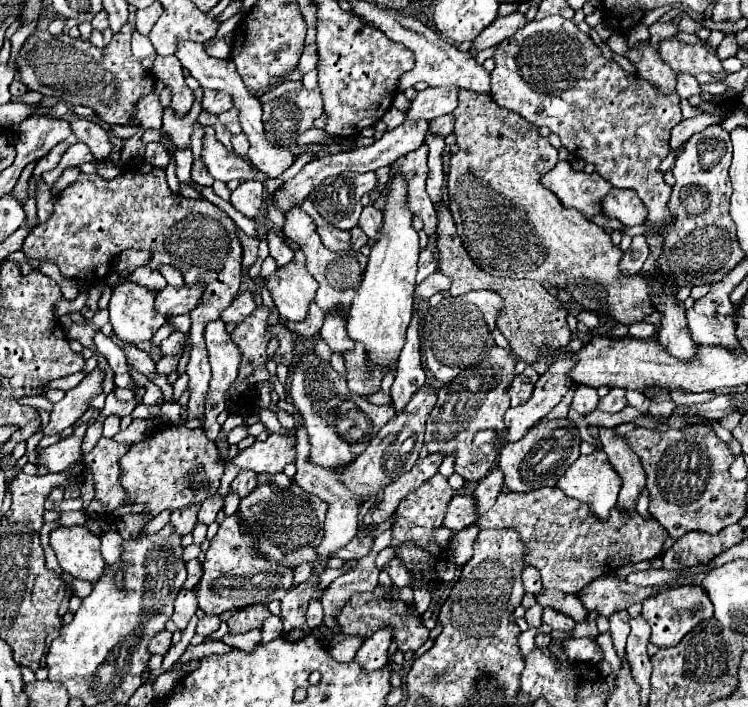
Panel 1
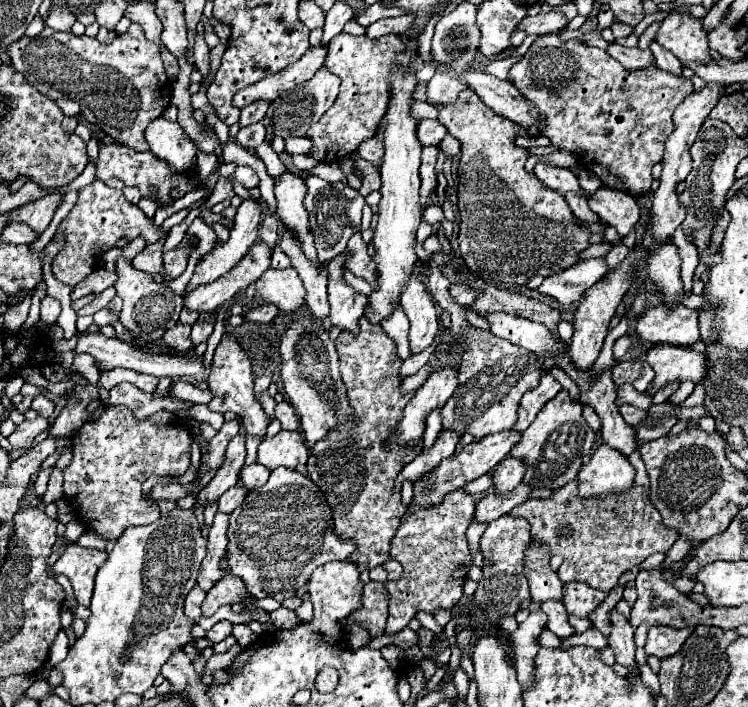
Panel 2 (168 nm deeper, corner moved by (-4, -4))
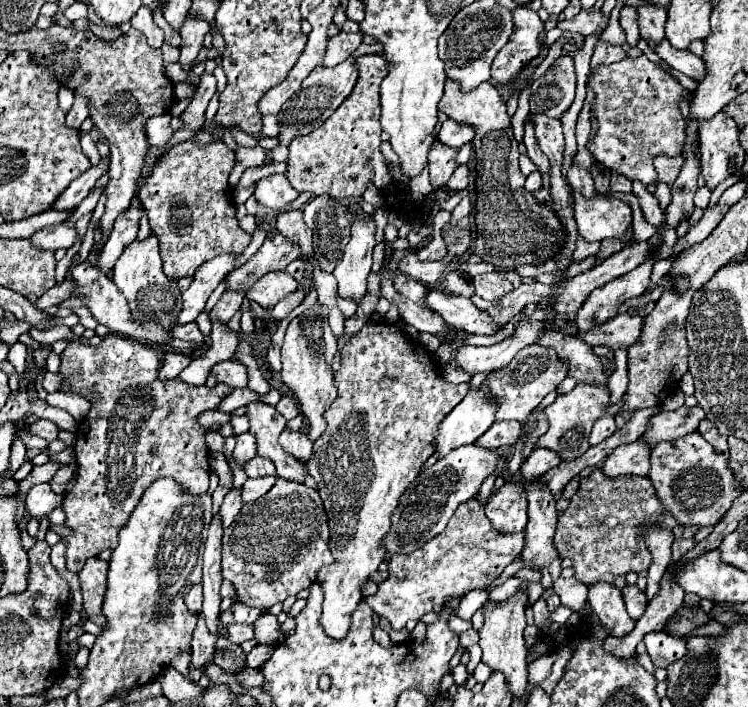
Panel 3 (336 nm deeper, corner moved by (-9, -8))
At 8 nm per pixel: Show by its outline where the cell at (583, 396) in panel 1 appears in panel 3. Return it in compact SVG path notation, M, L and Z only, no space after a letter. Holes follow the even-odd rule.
M603 415L595 421L593 431L589 435L589 445L599 445L603 439L611 437L615 433L617 425L615 425L615 415Z

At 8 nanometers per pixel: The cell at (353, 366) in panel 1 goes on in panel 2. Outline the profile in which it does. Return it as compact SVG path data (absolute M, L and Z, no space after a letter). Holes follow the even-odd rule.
M360 319L360 333L358 335L348 335L348 331L340 333L336 341L336 351L340 355L342 381L348 389L348 397L356 411L358 423L348 421L344 427L336 427L336 431L332 431L328 439L316 443L316 447L310 449L310 459L306 467L308 467L308 477L324 491L332 507L336 533L342 535L342 539L354 539L358 543L358 551L352 553L350 561L356 561L360 571L364 571L366 567L372 569L376 565L382 565L386 559L390 559L390 553L388 553L390 539L394 537L400 525L400 519L406 511L406 507L400 501L400 491L396 491L394 487L394 479L400 473L400 469L422 451L422 445L418 445L412 451L384 451L384 439L388 437L388 431L392 431L392 427L398 423L408 399L412 397L412 393L410 395L400 393L398 371L400 371L402 361L396 355L394 341L384 333L384 329L372 327L372 323L368 323L366 319Z

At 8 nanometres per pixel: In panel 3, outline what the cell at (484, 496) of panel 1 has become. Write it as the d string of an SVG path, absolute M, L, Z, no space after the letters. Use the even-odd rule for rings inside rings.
M539 447L537 451L533 451L533 455L521 465L521 477L539 477L543 473L547 473L549 469L557 467L561 463L559 455L551 449L543 449Z

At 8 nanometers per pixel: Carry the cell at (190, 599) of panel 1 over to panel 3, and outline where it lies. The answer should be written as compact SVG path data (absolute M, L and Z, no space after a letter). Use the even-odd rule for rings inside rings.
M197 583L189 589L189 593L185 595L185 605L193 613L201 613L201 605L203 605L203 587L201 587L201 583Z

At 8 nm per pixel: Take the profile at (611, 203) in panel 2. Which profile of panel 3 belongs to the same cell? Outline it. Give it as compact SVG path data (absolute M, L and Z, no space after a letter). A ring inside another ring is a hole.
M575 191L575 219L579 235L585 241L623 237L631 223L631 207L617 197L605 197L601 193L585 197Z

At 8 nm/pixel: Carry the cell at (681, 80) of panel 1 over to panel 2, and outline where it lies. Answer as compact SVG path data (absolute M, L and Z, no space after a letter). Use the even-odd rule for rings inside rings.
M656 41L650 45L654 57L656 57L656 65L672 75L682 75L682 65L680 61L670 53L670 51L664 51L664 47L660 47Z

